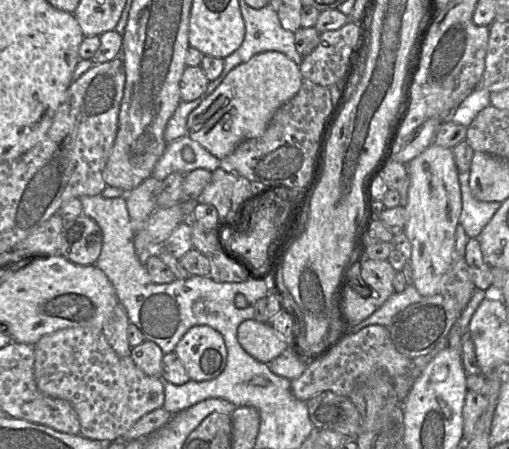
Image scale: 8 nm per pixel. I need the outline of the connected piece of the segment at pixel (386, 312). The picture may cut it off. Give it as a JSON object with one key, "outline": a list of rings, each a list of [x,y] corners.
{"outline":[[[407,285],[401,293],[393,293],[385,303],[372,315],[351,328],[351,333],[358,332],[369,325],[383,325],[388,327],[392,319],[406,307],[420,302],[423,296],[420,295],[414,285]]]}

